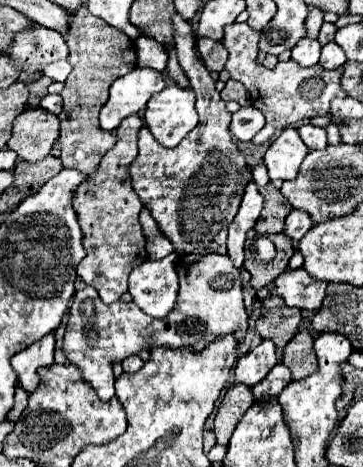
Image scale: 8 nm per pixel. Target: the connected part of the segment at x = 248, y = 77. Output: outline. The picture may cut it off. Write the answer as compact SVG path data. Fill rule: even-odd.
M233 23L227 25L223 45L229 51L229 61L227 61L227 71L231 73L231 79L237 79L245 85L245 89L251 95L253 107L263 111L267 123L265 127L253 137L253 143L265 143L277 137L283 129L301 123L307 123L311 117L317 115L327 115L329 103L335 97L347 97L341 87L341 71L333 69L327 71L321 65L315 67L301 67L293 59L281 61L274 69L267 69L257 63L257 53L259 53L259 39L261 33L251 29L247 23Z

